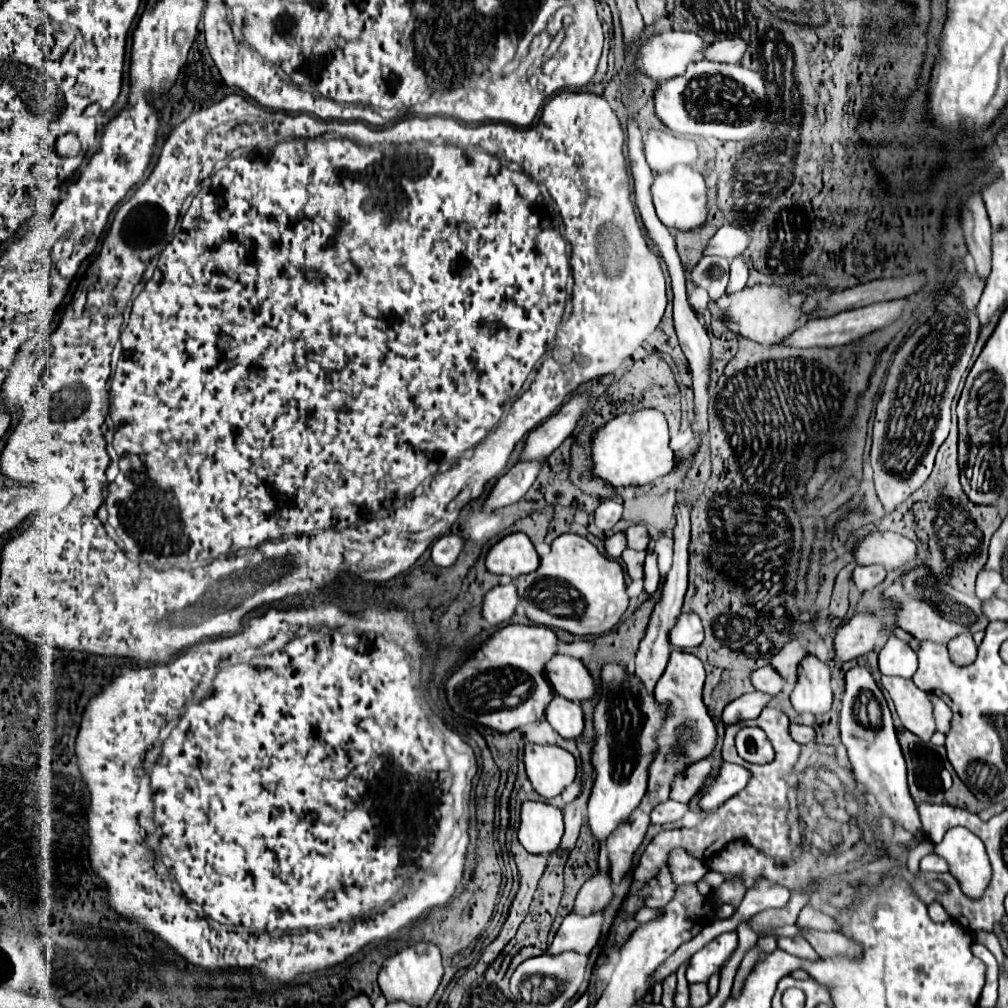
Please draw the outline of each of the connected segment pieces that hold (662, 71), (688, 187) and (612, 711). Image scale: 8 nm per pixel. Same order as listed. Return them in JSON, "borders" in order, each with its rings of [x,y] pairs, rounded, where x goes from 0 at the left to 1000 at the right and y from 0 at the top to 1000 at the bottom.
{"borders":[[[[662,31],[640,41],[630,57],[630,66],[640,74],[660,80],[676,74],[684,63],[695,59],[701,49],[701,41],[691,33]]],[[[670,166],[664,172],[650,174],[650,180],[646,184],[648,201],[652,207],[652,215],[664,225],[674,229],[689,229],[695,227],[701,221],[703,205],[701,205],[701,186],[697,180],[697,174],[686,166]]],[[[600,660],[596,666],[596,682],[594,682],[594,697],[590,701],[590,741],[588,741],[588,761],[590,761],[590,775],[584,791],[584,820],[588,832],[598,838],[602,830],[616,820],[624,809],[634,801],[640,785],[642,785],[642,761],[646,757],[646,747],[650,745],[650,725],[656,721],[658,701],[650,697],[648,689],[644,689],[632,672],[620,668],[614,660]]]]}

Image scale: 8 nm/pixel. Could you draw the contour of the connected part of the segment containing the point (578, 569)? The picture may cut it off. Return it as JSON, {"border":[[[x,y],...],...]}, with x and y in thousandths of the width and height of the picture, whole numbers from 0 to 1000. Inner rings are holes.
{"border":[[[568,529],[549,537],[547,549],[537,553],[535,564],[513,574],[513,586],[515,596],[529,618],[561,624],[570,630],[596,630],[606,626],[624,602],[616,559],[596,551],[588,539]]]}

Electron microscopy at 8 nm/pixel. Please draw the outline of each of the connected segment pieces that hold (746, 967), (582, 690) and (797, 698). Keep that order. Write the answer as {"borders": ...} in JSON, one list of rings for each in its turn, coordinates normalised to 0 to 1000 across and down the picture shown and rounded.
{"borders":[[[[750,936],[749,939],[746,939],[737,950],[728,970],[728,975],[725,982],[727,988],[730,989],[734,986],[737,975],[743,967],[743,965],[745,964],[746,959],[749,955],[749,951],[752,949],[754,945],[755,942]]],[[[551,650],[551,654],[543,658],[541,668],[549,686],[564,695],[584,695],[592,688],[590,674],[582,666],[582,662],[574,654],[568,654],[564,650]]],[[[803,650],[797,654],[797,662],[793,662],[793,676],[791,682],[785,688],[785,697],[791,707],[807,707],[807,709],[816,709],[824,703],[824,672],[822,672],[822,662],[814,658],[809,650]]]]}

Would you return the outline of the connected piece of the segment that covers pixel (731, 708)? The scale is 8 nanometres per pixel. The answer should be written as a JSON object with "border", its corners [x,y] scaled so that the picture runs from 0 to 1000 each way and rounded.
{"border":[[[747,686],[747,688],[741,688],[733,693],[729,693],[727,697],[723,697],[717,705],[717,717],[723,719],[723,717],[731,717],[735,713],[749,713],[753,711],[753,707],[757,705],[757,701],[767,693],[769,689],[763,689],[763,688],[757,688],[757,686]]]}

